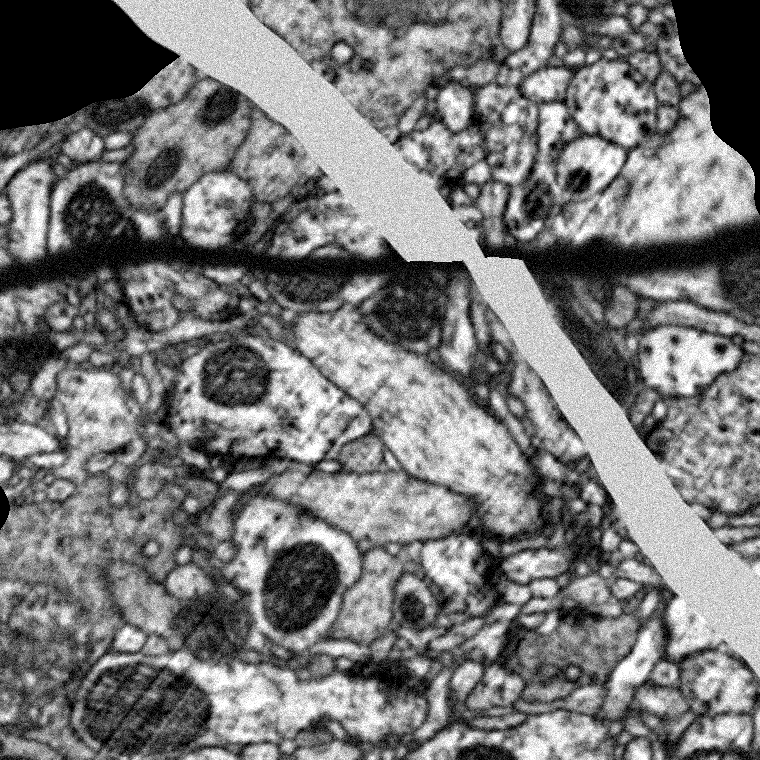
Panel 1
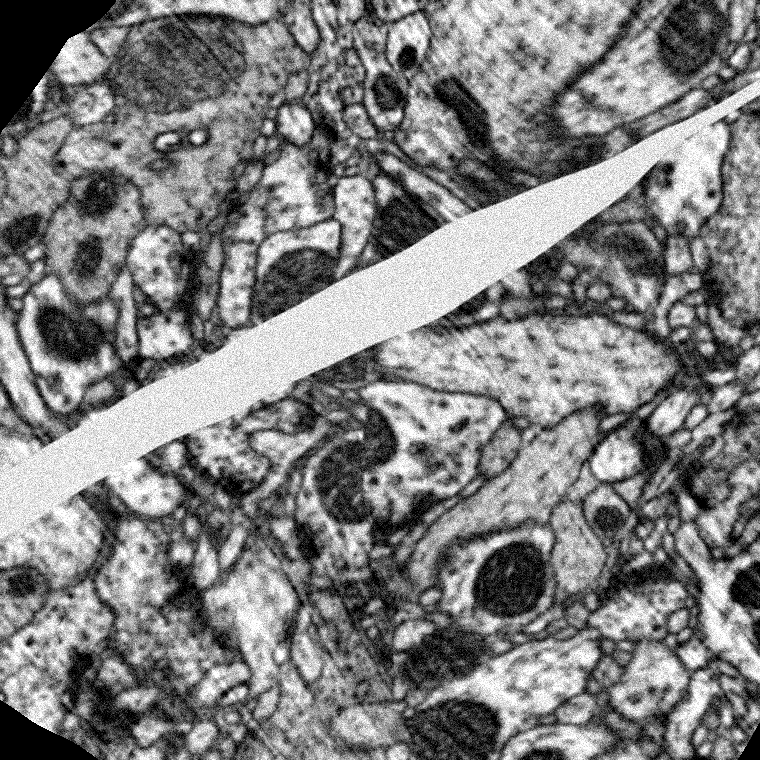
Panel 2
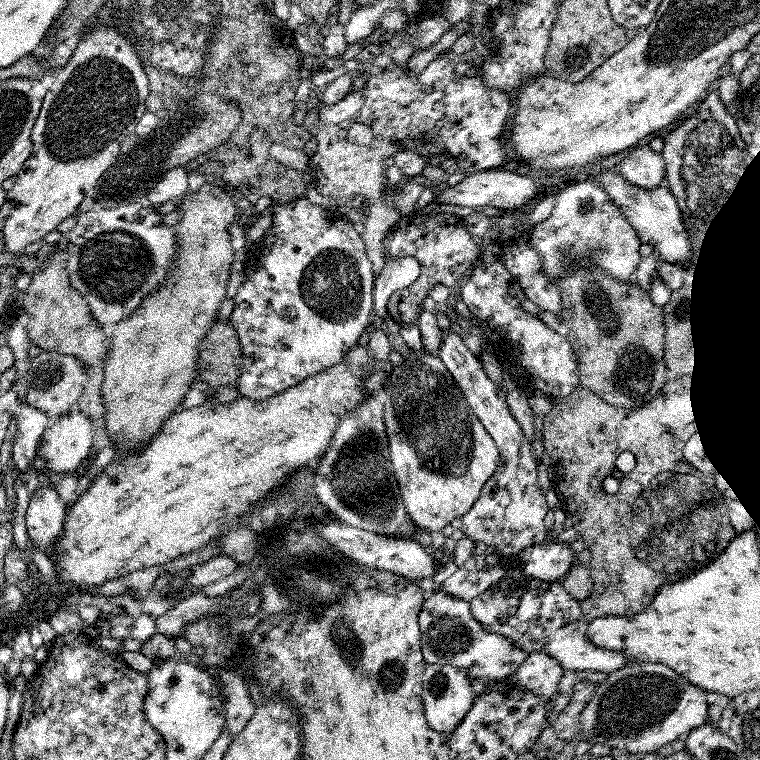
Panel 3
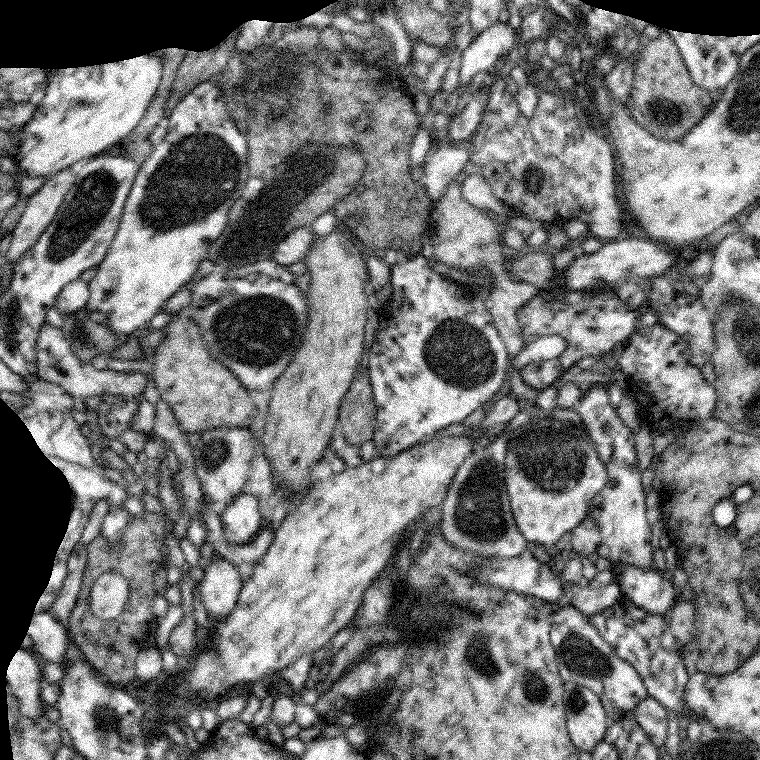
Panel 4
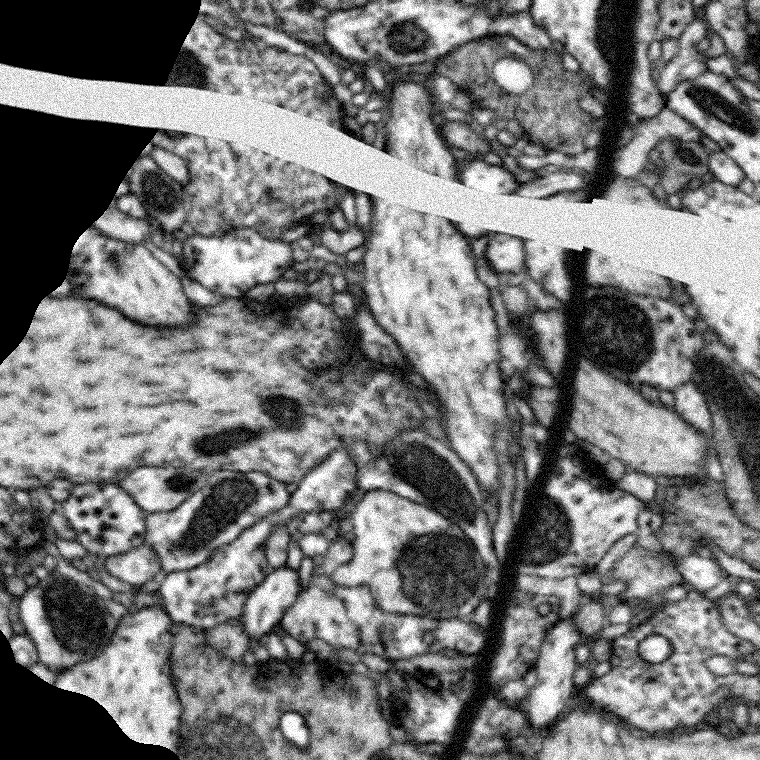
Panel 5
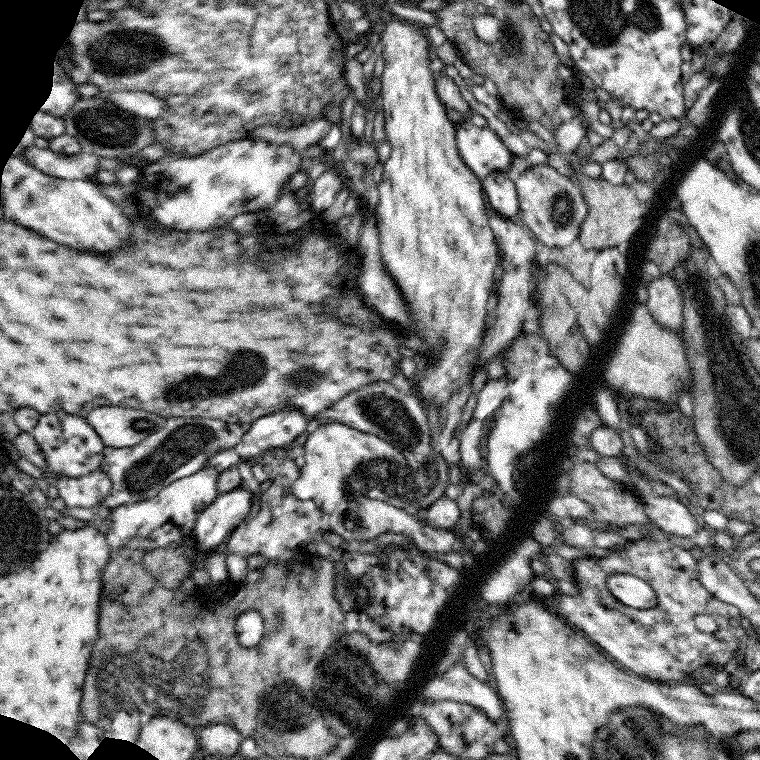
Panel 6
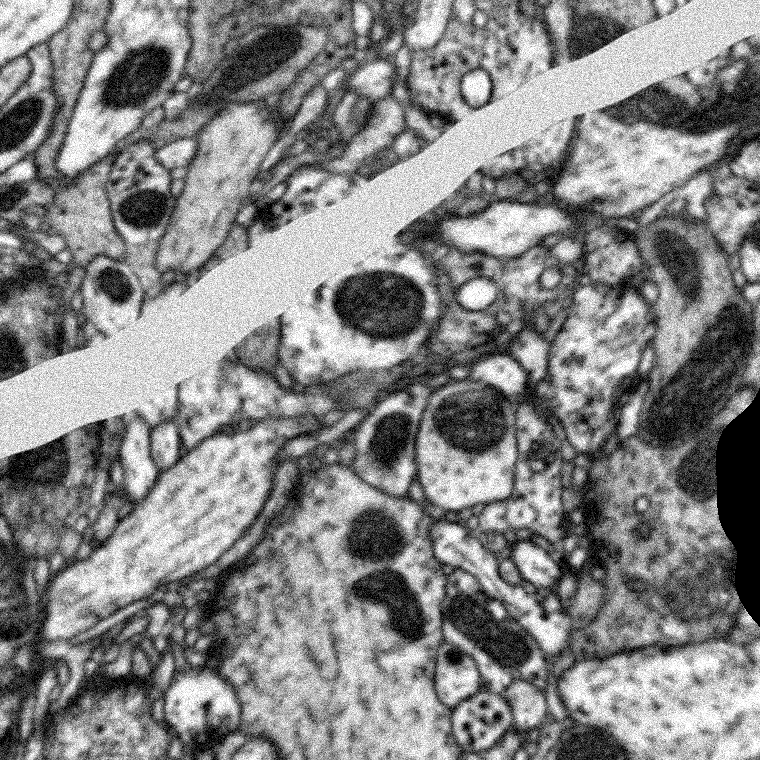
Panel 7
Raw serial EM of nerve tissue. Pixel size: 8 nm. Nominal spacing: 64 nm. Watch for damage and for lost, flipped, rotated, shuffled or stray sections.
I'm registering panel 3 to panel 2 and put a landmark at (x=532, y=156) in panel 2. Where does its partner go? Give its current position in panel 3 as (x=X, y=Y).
(x=296, y=641)

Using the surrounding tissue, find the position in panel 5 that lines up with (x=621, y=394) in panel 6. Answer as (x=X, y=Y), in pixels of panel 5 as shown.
(x=657, y=482)

